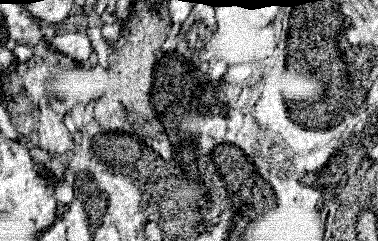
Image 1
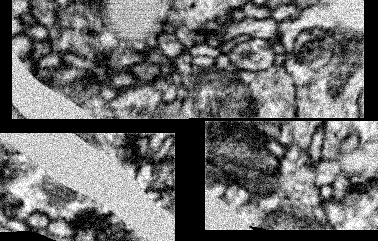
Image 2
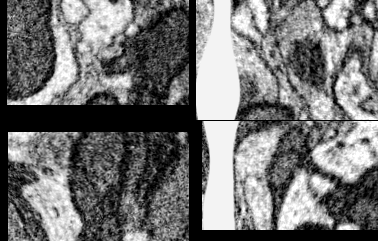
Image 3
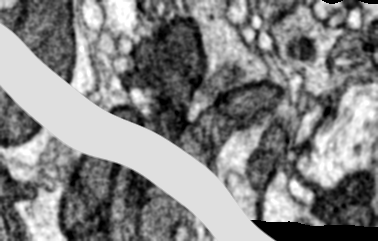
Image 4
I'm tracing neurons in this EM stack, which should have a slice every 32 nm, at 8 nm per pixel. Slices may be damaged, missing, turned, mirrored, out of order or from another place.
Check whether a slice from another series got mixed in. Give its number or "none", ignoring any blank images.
2

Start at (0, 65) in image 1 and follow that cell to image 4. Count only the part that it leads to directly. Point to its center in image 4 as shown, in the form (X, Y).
(354, 22)

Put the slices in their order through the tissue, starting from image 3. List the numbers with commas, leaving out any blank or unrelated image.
3, 4, 1

